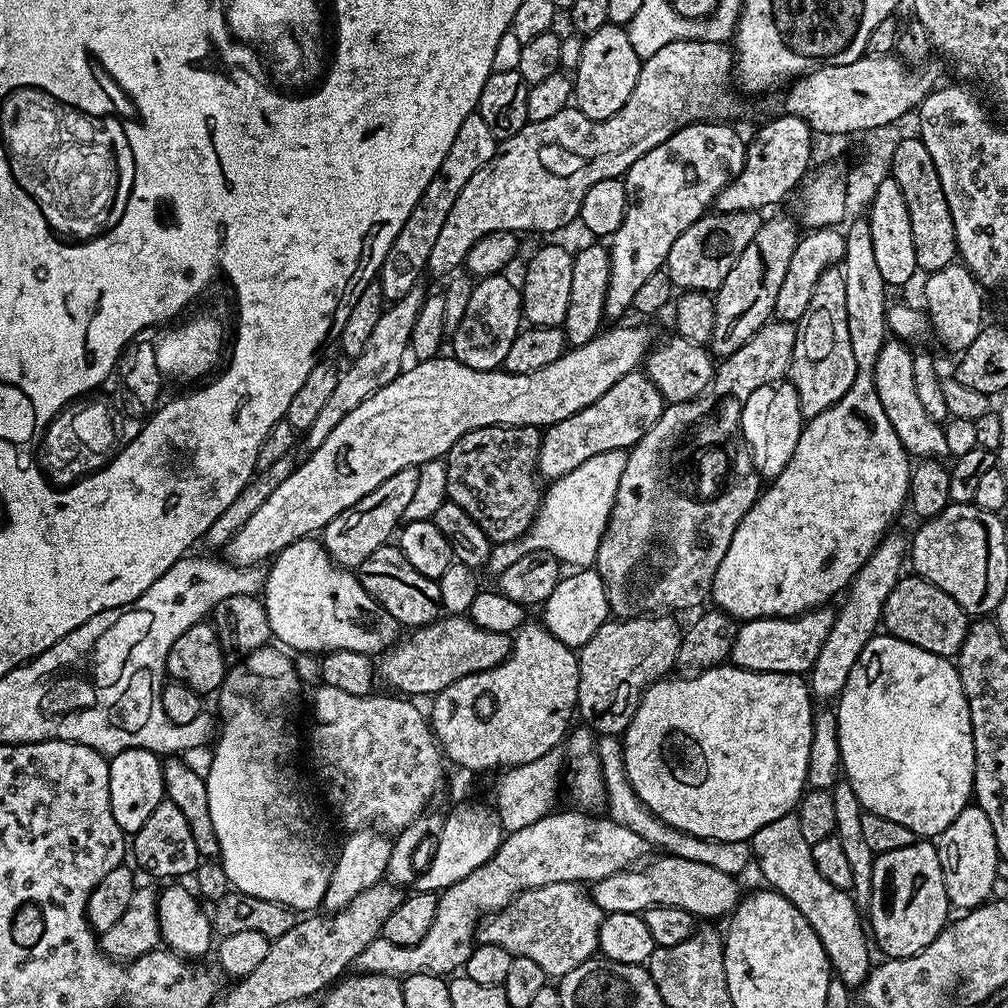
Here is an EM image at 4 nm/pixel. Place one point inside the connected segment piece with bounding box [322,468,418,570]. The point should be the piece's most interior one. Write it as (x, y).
(350, 538)

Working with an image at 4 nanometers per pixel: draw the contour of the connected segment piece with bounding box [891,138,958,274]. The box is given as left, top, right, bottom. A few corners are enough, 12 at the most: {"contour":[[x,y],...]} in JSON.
{"contour":[[902,139],[891,175],[902,186],[917,269],[958,256],[954,218],[930,150]]}

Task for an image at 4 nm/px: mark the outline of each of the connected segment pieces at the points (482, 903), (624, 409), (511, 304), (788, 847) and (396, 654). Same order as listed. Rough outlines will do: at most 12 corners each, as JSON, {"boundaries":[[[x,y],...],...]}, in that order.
{"boundaries":[[[582,810],[507,833],[439,893],[414,946],[381,934],[355,971],[447,977],[521,892],[610,878],[650,845]],[[643,371],[543,429],[551,482],[598,454],[631,450],[662,418]],[[507,275],[475,281],[451,355],[473,370],[503,365],[522,327]],[[791,812],[755,832],[767,885],[802,911],[837,979],[860,987],[868,936]],[[445,615],[379,657],[393,693],[428,698],[512,653],[509,633]]]}

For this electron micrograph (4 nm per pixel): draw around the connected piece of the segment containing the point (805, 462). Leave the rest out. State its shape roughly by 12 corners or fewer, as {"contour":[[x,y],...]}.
{"contour":[[840,269],[856,381],[738,522],[710,600],[740,622],[841,595],[913,465],[873,370],[888,285]]}

